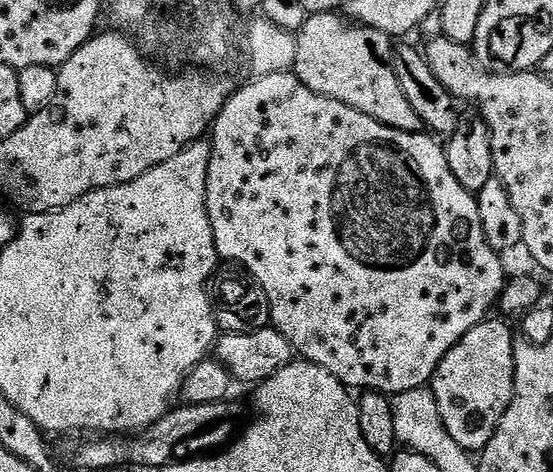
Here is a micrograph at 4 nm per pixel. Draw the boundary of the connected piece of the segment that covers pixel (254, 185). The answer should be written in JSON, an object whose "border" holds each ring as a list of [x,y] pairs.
{"border":[[[284,72],[282,74],[260,74],[252,77],[252,82],[247,82],[243,87],[236,89],[227,103],[221,108],[209,131],[209,145],[211,148],[211,159],[209,160],[209,172],[207,173],[207,211],[209,212],[209,224],[213,228],[213,240],[219,253],[220,259],[227,260],[232,258],[235,262],[240,262],[242,269],[253,279],[255,285],[262,288],[267,297],[267,308],[269,311],[270,325],[275,327],[285,340],[295,349],[296,355],[302,361],[312,362],[337,376],[349,388],[354,388],[359,392],[368,390],[377,390],[380,394],[394,396],[401,392],[409,392],[413,388],[427,386],[431,379],[435,377],[435,369],[441,364],[443,357],[450,352],[455,345],[479,322],[484,321],[490,314],[489,310],[496,307],[499,301],[499,295],[502,294],[505,285],[503,278],[503,261],[504,259],[493,248],[489,248],[489,240],[485,240],[485,232],[481,228],[481,216],[479,215],[479,204],[476,195],[470,194],[461,184],[457,184],[457,176],[449,172],[449,160],[444,143],[438,137],[432,136],[427,132],[410,134],[389,128],[345,104],[341,104],[332,98],[321,96],[312,90],[299,79],[293,72]]]}

